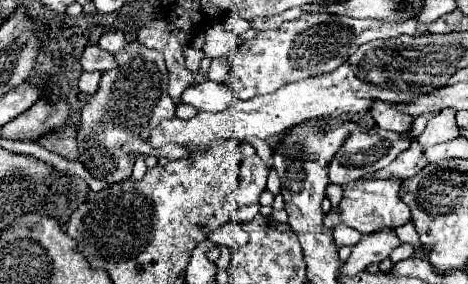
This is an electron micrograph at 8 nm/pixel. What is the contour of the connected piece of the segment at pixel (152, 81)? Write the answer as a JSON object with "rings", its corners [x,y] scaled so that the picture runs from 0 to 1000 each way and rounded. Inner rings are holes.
{"rings":[[[278,148],[244,204],[252,211],[252,239],[218,261],[209,324],[175,380],[167,465],[167,570],[175,570],[201,627],[231,648],[278,627],[286,585],[286,556],[278,542],[350,549],[359,563],[380,563],[393,549],[385,528],[376,528],[372,549],[355,549],[346,528],[321,528],[321,507],[312,507],[325,451],[346,415],[372,415],[376,387],[376,366],[359,331],[363,268],[346,183]]]}

